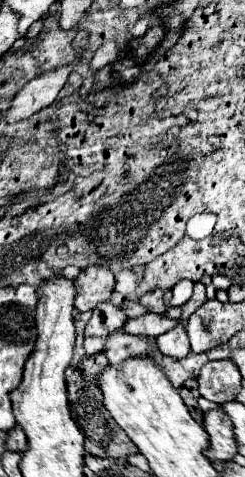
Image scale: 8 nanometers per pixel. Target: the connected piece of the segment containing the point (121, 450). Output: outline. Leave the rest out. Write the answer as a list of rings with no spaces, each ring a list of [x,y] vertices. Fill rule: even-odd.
[[[95,354],[95,356],[87,356],[79,362],[79,366],[67,374],[67,396],[69,396],[69,410],[71,416],[75,420],[75,424],[79,426],[79,430],[85,436],[85,450],[91,456],[99,456],[99,458],[121,458],[127,460],[127,456],[139,452],[137,446],[129,440],[129,436],[119,428],[117,422],[113,422],[113,418],[109,416],[109,412],[103,408],[101,404],[101,392],[97,386],[97,374],[107,368],[107,358],[105,354]]]

